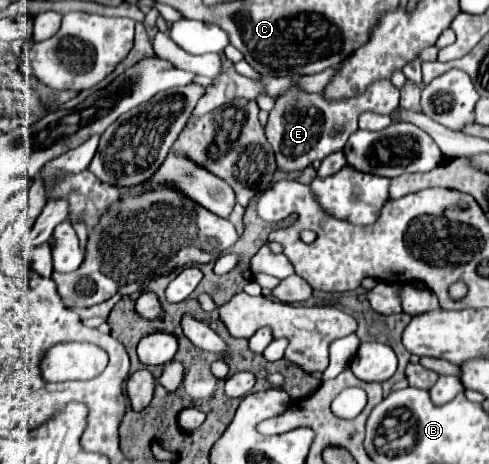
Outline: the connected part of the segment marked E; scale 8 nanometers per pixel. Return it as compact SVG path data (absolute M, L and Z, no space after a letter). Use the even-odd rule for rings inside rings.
M377 80L363 94L343 100L327 100L323 92L311 94L293 86L293 90L285 90L285 94L277 96L273 110L269 112L265 136L275 150L277 168L285 172L295 172L311 166L315 160L323 160L325 156L341 150L347 138L357 130L357 118L361 112L371 110L387 116L397 106L399 90L393 88L389 80Z

